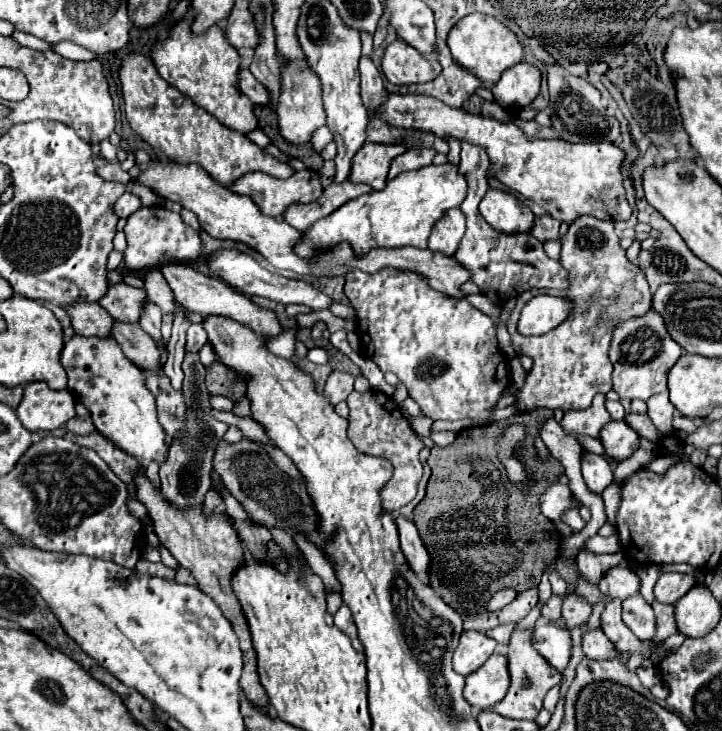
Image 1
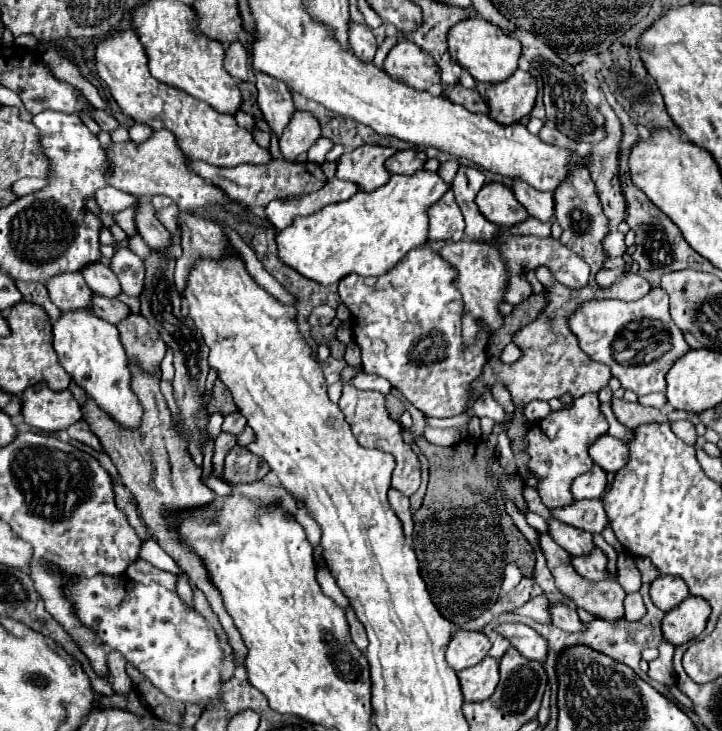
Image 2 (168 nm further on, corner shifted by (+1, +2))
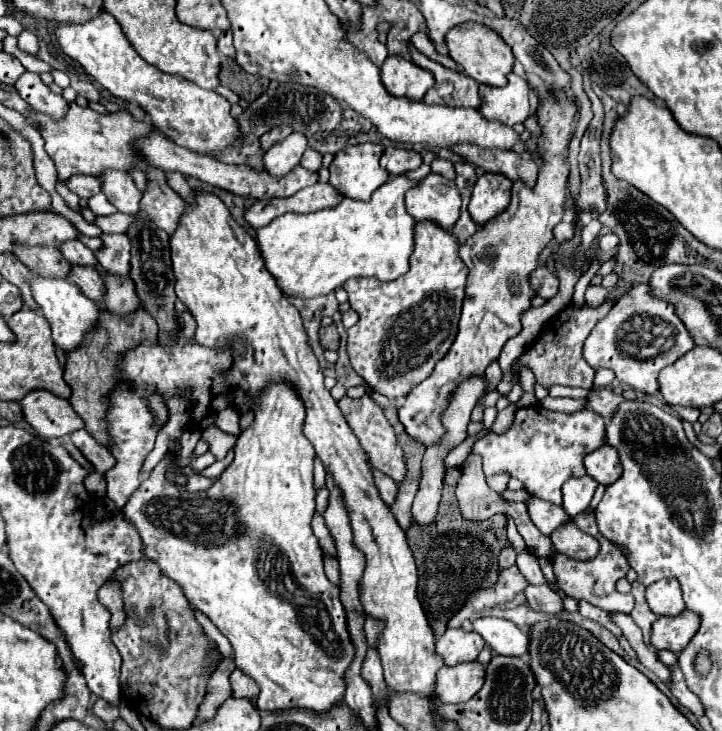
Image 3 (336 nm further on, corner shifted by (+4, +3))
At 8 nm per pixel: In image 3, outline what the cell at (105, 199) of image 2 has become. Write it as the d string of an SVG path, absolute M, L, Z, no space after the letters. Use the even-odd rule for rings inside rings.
M72 176L68 180L68 188L78 194L80 198L90 198L98 192L102 192L102 182L100 180L92 180L92 176Z

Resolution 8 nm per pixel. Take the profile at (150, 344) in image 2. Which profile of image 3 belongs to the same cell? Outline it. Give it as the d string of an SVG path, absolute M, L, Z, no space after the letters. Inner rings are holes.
M108 274L104 278L106 284L106 310L116 316L130 316L138 310L138 296L134 292L134 284L130 278L118 278Z

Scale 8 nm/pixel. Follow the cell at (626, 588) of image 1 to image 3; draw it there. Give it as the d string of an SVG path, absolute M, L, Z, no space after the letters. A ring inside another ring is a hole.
M568 524L568 528L556 530L550 538L554 542L554 548L572 560L592 560L600 550L598 540L584 534L574 524Z

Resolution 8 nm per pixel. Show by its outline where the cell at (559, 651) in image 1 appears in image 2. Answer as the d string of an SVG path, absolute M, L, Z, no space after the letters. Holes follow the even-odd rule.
M501 623L495 627L495 633L509 639L509 643L527 659L545 661L547 641L527 625L521 623Z

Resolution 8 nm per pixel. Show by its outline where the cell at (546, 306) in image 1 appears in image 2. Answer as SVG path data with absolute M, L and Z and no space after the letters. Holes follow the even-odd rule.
M651 289L639 301L587 301L569 319L581 349L595 361L605 363L621 381L623 389L637 395L663 393L669 367L691 347L685 343L681 329L669 317L669 297L663 289Z

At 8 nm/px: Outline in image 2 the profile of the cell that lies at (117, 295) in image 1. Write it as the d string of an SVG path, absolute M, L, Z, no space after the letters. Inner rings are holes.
M95 263L95 265L89 265L87 269L83 269L81 273L83 273L87 285L91 287L91 291L95 291L103 297L117 297L121 293L119 279L107 265Z

